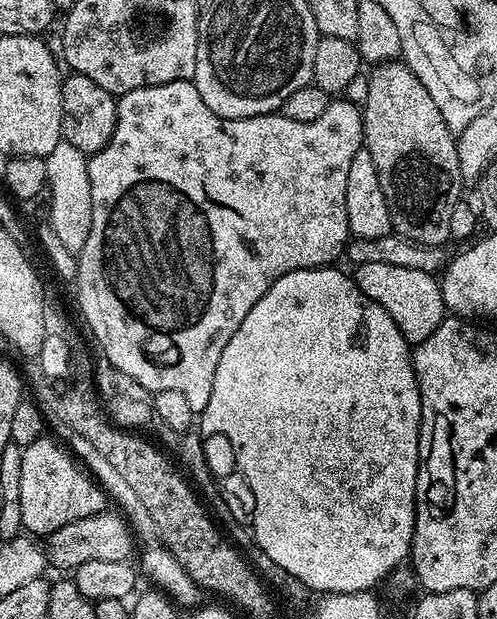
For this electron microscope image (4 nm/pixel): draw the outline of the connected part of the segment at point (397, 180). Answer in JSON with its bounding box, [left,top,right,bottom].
[362,61,462,247]

